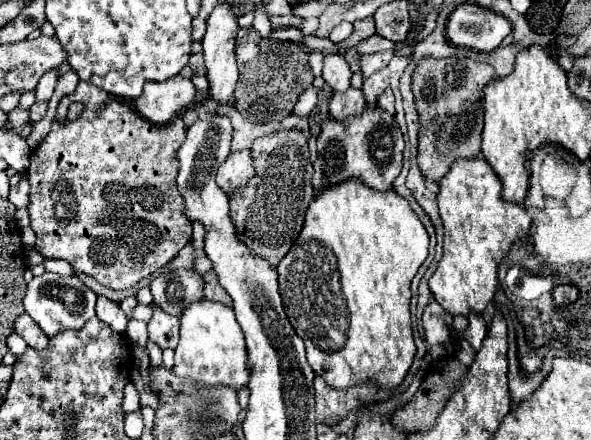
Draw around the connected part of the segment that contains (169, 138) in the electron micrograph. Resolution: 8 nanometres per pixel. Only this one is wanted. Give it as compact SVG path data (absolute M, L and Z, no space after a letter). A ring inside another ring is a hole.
M80 81L76 91L60 101L58 111L56 111L56 121L52 123L50 133L30 153L30 167L28 167L26 175L30 179L30 205L28 205L30 227L36 231L36 237L38 237L34 249L40 251L46 259L50 259L50 257L66 259L68 263L72 263L76 275L80 275L80 273L90 275L100 285L110 287L110 289L128 289L128 287L136 285L138 281L146 279L148 275L152 275L154 271L158 271L160 267L164 267L170 261L172 255L176 255L186 243L190 243L190 237L192 237L192 225L184 217L184 199L180 197L180 191L176 187L176 173L178 173L176 151L184 143L184 137L186 137L186 127L184 127L180 117L176 117L168 125L152 125L150 121L144 121L144 117L140 117L140 113L136 113L136 109L132 107L132 103L128 99L106 93L106 91L102 91L100 87L96 87L96 85L88 83L88 81ZM70 103L82 103L84 105L80 117L74 119L74 121L68 121Z

